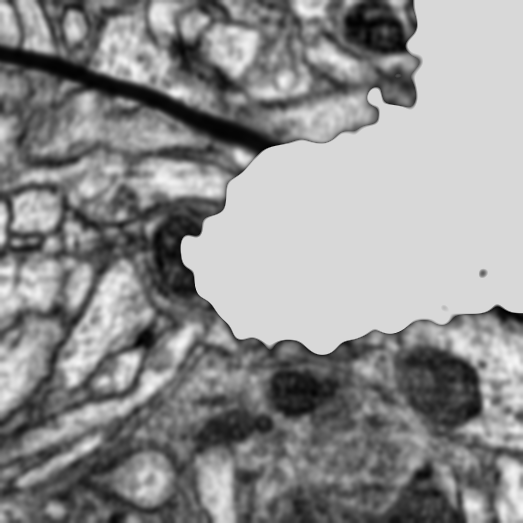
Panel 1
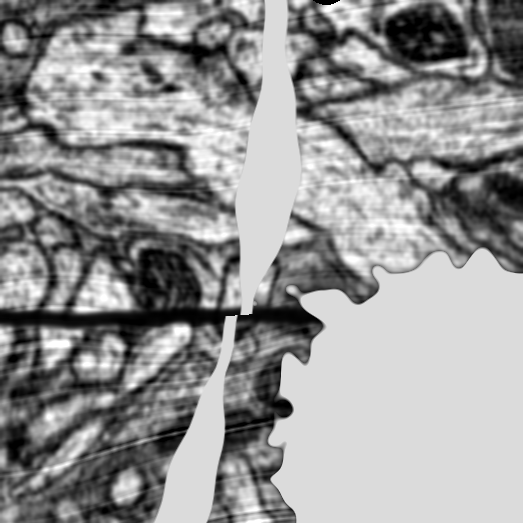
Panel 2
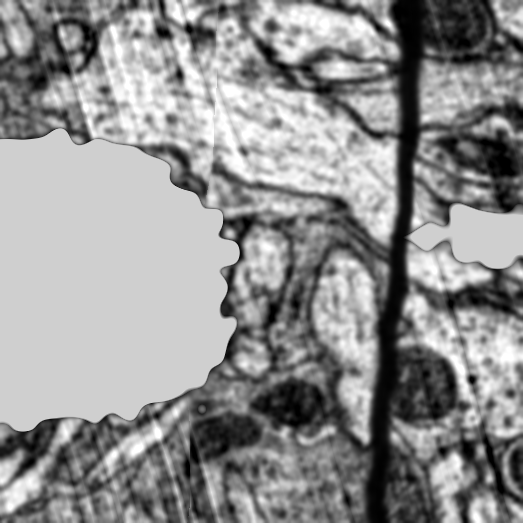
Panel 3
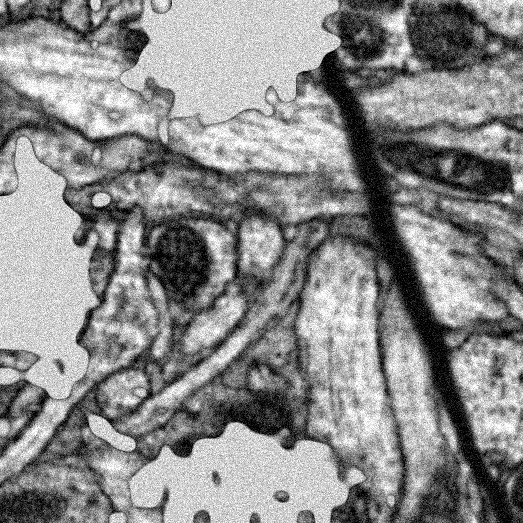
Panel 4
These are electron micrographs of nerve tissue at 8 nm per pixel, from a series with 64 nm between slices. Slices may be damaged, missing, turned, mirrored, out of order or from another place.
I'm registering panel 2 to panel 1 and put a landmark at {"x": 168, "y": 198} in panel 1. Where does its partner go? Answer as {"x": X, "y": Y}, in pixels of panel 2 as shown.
{"x": 156, "y": 231}

